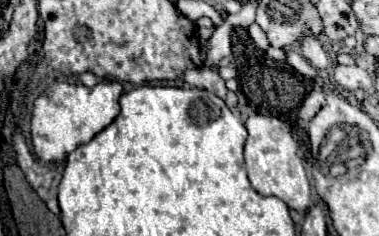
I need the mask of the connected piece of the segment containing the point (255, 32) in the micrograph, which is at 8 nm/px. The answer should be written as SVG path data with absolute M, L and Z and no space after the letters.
M256 22L248 26L248 34L250 34L250 38L254 40L254 44L256 44L258 48L262 48L262 50L266 50L266 48L268 48L268 40L266 40L266 34L262 32L262 28L260 28Z

